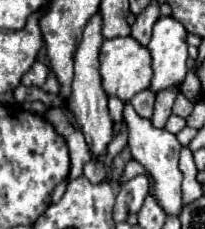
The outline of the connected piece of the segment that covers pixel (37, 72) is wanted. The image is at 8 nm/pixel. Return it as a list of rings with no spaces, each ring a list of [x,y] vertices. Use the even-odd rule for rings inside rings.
[[[36,61],[28,73],[24,73],[22,77],[22,85],[38,85],[42,87],[42,83],[46,81],[46,75],[48,75],[48,67],[40,61]]]

